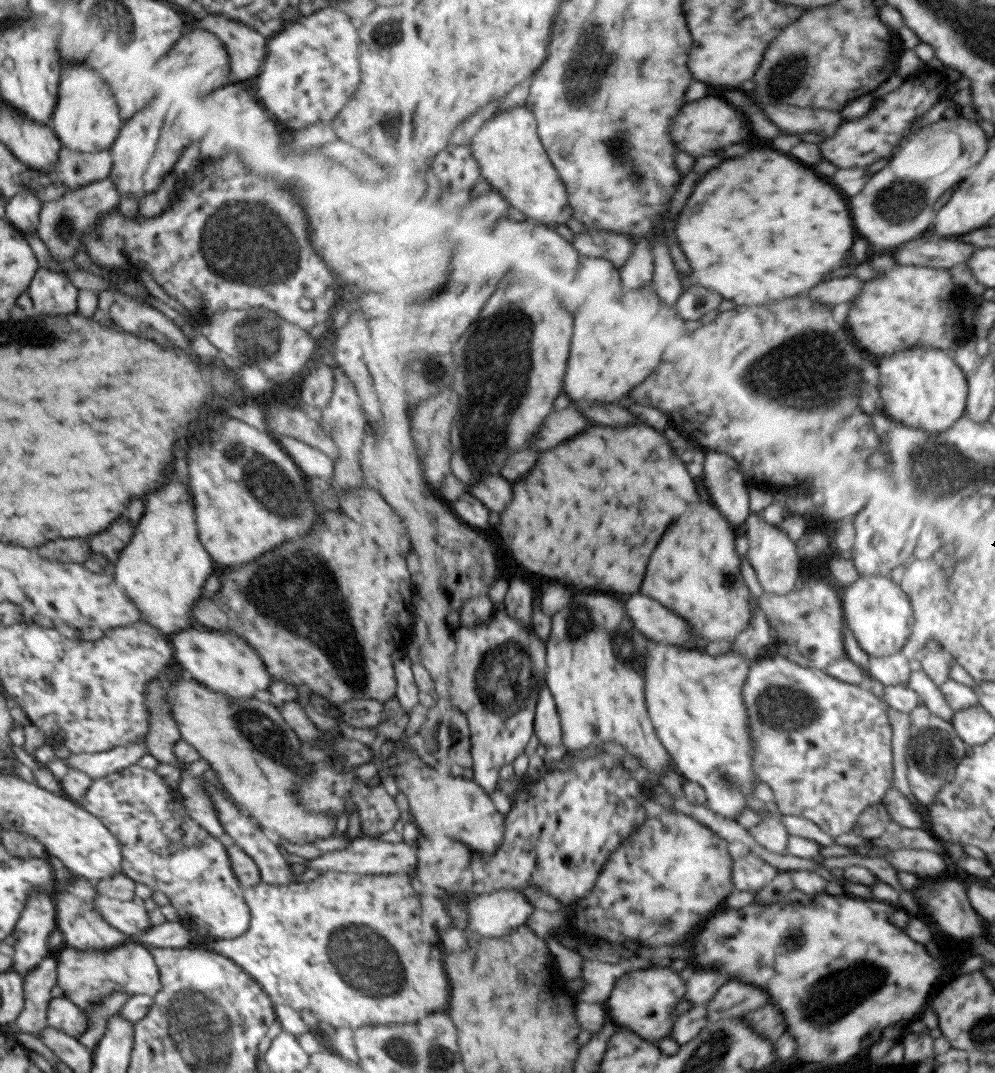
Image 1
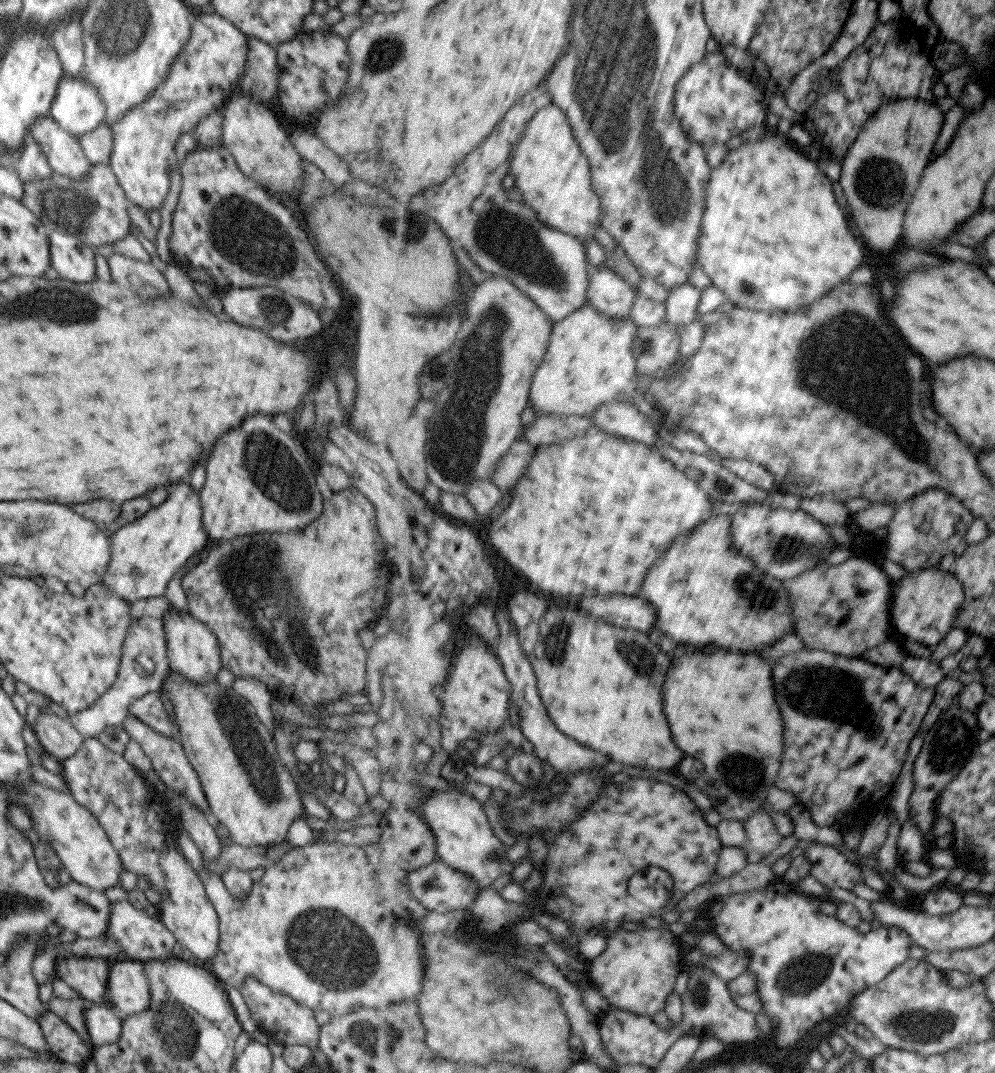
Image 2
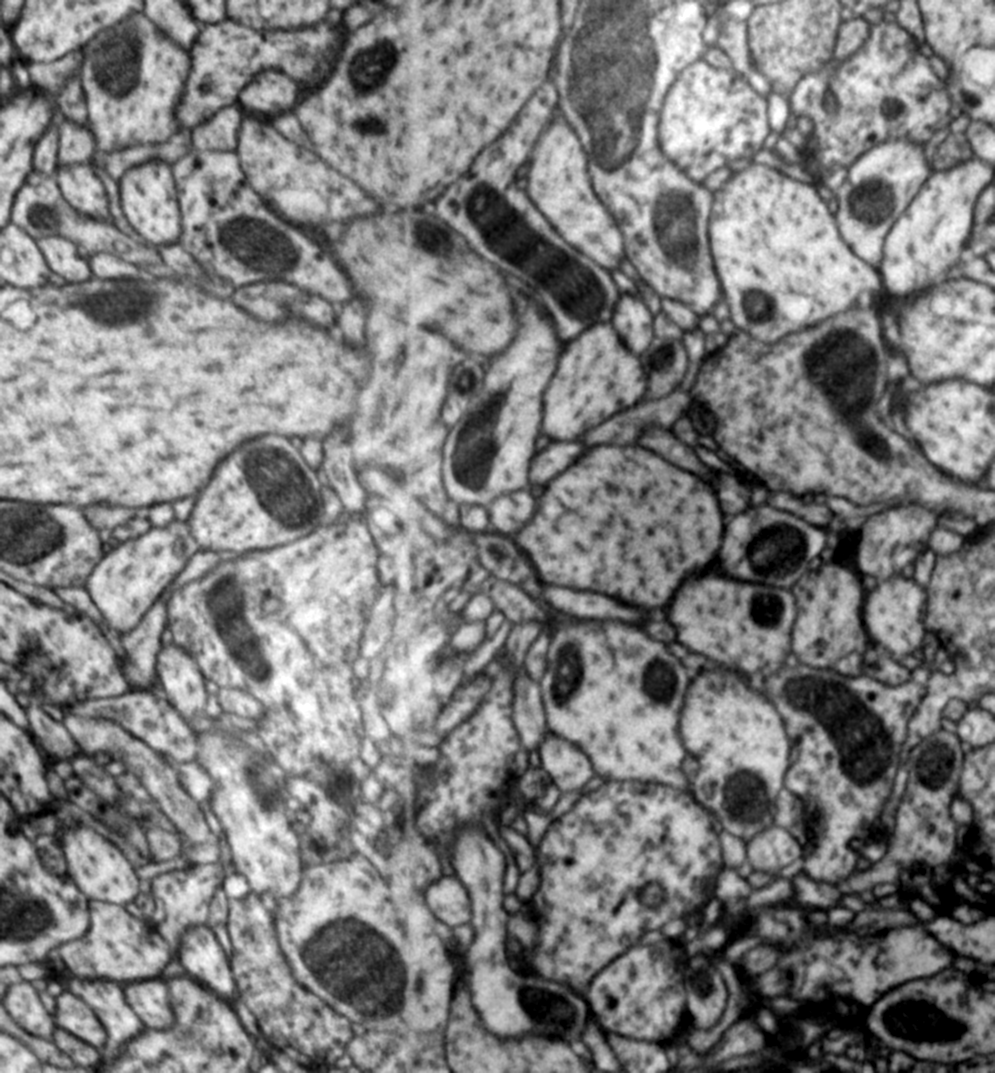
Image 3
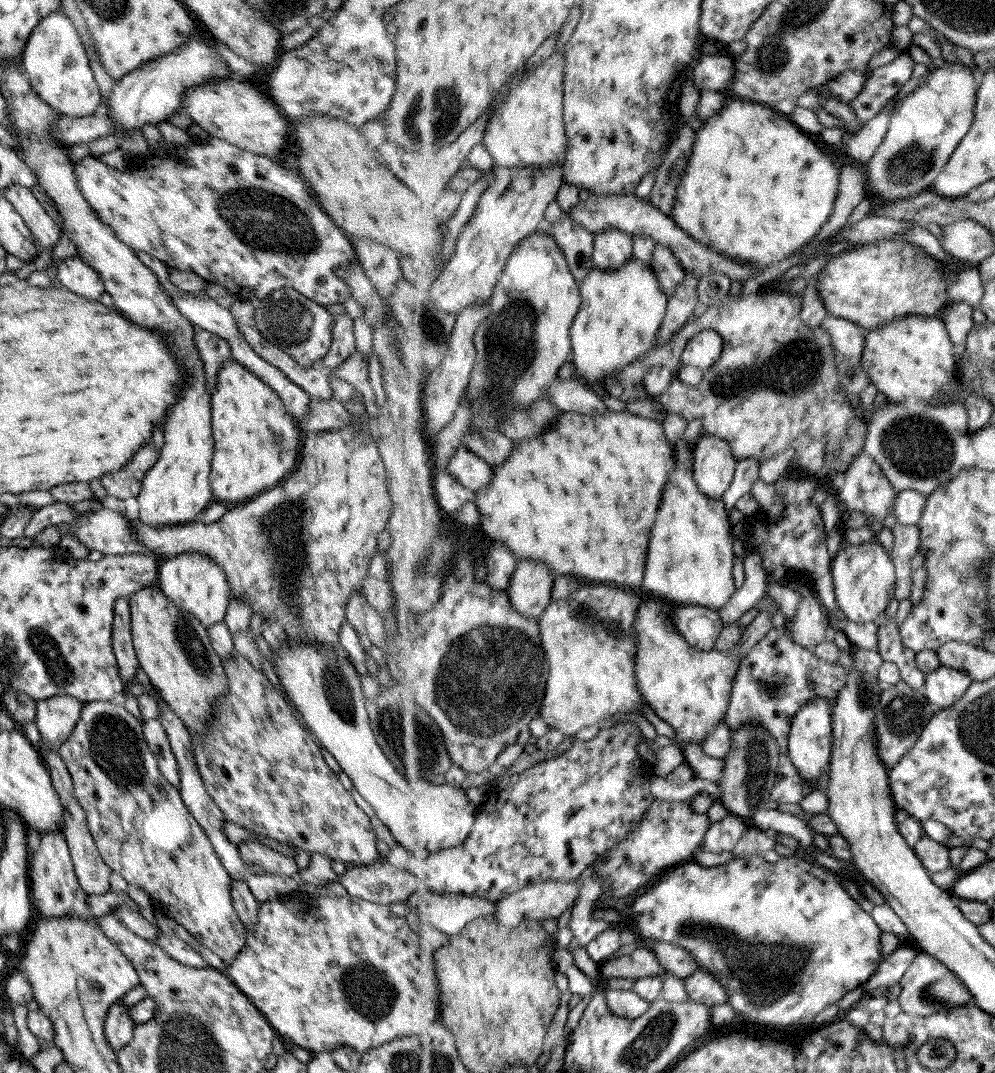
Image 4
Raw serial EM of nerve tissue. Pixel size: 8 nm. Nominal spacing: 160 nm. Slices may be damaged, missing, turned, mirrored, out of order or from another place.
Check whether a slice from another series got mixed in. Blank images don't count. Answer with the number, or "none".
none

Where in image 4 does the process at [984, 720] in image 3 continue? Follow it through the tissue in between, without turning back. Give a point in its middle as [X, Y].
[945, 687]

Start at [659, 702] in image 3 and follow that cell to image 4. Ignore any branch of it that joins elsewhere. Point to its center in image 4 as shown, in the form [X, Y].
[593, 635]

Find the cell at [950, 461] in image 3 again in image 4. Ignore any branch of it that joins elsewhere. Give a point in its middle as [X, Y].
[909, 358]

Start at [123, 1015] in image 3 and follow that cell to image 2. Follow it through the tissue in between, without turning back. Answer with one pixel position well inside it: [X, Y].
[88, 979]

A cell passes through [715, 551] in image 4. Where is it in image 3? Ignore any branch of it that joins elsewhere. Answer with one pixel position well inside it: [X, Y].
[742, 624]

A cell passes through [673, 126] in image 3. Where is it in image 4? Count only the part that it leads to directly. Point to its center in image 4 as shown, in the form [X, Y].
[716, 72]

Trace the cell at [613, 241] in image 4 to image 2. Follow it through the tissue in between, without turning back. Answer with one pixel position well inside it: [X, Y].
[610, 292]

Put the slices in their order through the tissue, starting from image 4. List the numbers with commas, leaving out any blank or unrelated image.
4, 1, 2, 3

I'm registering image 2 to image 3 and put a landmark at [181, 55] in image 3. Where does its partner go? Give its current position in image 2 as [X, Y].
[179, 43]

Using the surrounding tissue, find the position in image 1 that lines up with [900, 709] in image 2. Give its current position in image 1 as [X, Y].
[879, 728]

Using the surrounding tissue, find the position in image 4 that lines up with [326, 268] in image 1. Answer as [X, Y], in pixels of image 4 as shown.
[345, 250]

